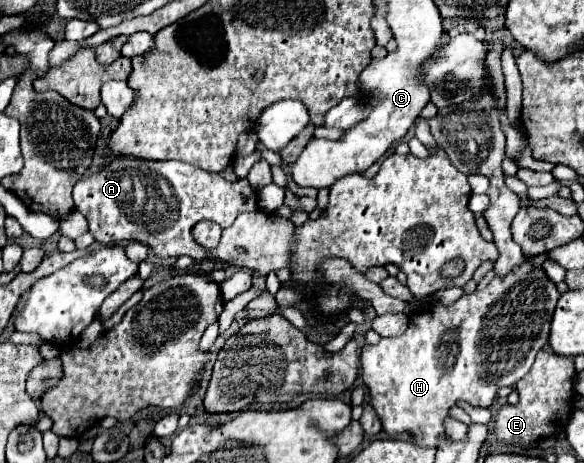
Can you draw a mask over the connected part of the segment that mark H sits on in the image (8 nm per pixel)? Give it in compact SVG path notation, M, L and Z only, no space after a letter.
M531 257L507 275L495 275L485 289L477 289L459 297L451 305L435 305L429 311L411 315L409 327L399 337L385 337L377 345L363 345L361 349L361 377L371 395L371 405L383 421L387 433L409 431L415 435L413 443L437 447L439 437L445 435L443 421L449 417L449 407L459 399L489 407L495 393L503 385L515 385L533 365L535 355L543 349L549 337L549 325L559 299L557 285L545 275L543 267L535 267Z

